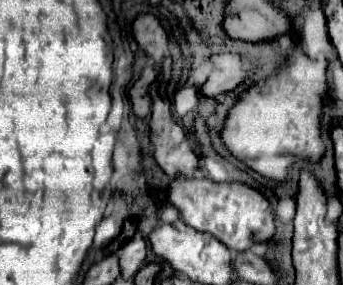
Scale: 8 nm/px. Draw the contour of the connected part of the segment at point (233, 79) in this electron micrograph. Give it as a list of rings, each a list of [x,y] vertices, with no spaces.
[[[231,53],[213,55],[213,57],[209,57],[209,61],[213,63],[213,69],[211,69],[207,81],[199,87],[199,91],[205,97],[217,97],[223,91],[231,91],[245,77],[241,71],[241,59],[237,55],[231,55]]]

